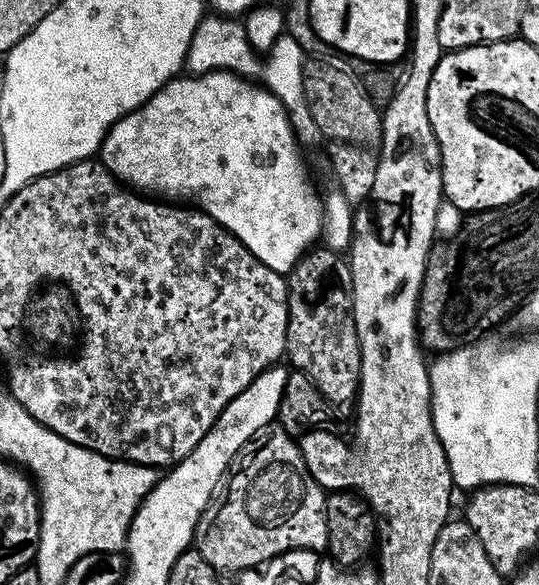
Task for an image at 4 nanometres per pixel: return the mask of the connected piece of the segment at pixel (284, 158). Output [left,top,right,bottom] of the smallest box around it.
[97,72,324,275]

